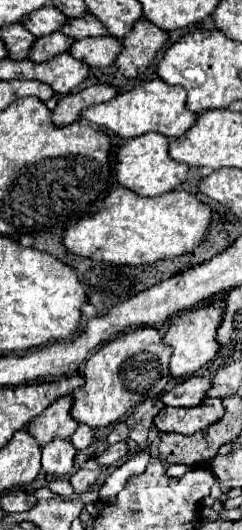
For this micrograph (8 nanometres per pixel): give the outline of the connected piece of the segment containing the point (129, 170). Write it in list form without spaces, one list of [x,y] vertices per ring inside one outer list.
[[[149,133],[137,139],[123,141],[123,145],[117,151],[115,175],[123,187],[137,191],[143,197],[157,197],[183,185],[189,175],[189,165],[179,163],[169,155],[169,139],[165,139],[165,135]]]

